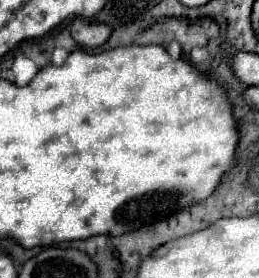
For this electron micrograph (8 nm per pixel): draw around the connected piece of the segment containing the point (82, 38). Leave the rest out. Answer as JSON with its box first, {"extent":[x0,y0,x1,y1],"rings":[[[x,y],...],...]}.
{"extent":[70,19,112,47],"rings":[[[74,19],[70,27],[72,39],[82,47],[100,47],[108,41],[112,29],[100,23],[86,23],[82,19]]]}

